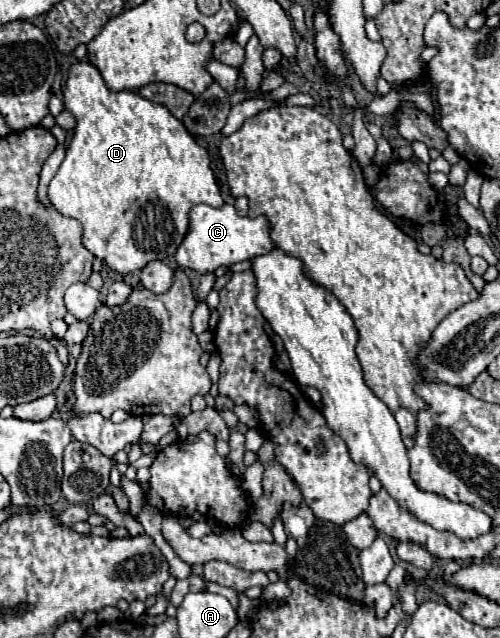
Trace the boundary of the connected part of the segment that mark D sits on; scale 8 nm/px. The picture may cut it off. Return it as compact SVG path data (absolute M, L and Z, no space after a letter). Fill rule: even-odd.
M75 60L71 64L63 92L63 106L75 118L75 128L65 150L65 160L49 184L51 204L63 216L81 222L83 246L93 256L105 260L111 270L129 274L141 270L151 260L161 260L177 268L175 252L187 234L191 208L197 204L209 204L215 208L223 206L207 150L197 144L183 122L163 108L163 104L155 104L129 90L111 92L99 70L89 60ZM137 212L139 240L135 234Z

